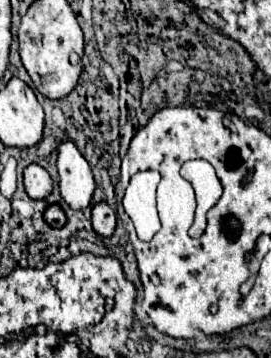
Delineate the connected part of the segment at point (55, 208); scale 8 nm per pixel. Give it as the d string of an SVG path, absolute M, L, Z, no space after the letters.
M51 204L45 210L45 222L51 228L63 228L65 226L65 212L63 212L63 208L59 204Z

